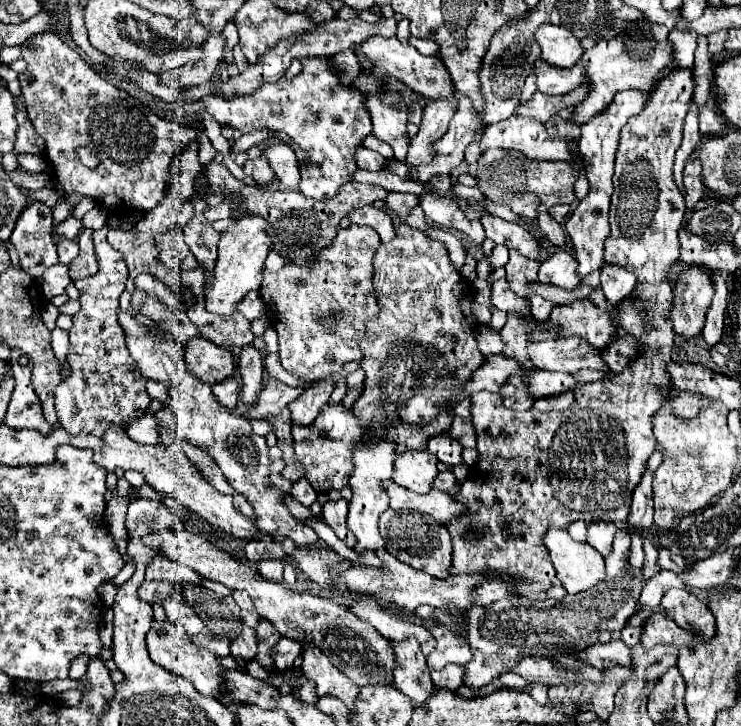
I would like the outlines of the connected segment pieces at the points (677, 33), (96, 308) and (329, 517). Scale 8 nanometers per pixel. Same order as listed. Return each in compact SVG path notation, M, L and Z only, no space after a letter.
M675 27L669 35L669 41L673 43L675 49L675 61L683 67L693 67L693 53L697 47L697 35L687 31L687 29L679 29Z
M103 227L93 233L99 271L93 277L75 281L81 289L81 309L73 315L73 327L69 331L69 365L73 373L55 389L59 425L71 435L83 431L101 437L113 423L125 427L141 417L151 403L145 391L147 379L137 369L123 341L117 312L129 271L123 255L109 245L107 231L109 227Z
M339 499L339 501L327 501L323 505L323 519L327 521L327 525L335 531L335 535L347 543L347 547L353 549L355 539L353 533L349 533L347 529L348 501Z

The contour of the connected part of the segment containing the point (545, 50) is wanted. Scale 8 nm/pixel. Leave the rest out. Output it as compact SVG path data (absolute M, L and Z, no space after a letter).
M541 25L535 41L541 45L541 61L557 67L573 67L583 55L581 41L565 27Z

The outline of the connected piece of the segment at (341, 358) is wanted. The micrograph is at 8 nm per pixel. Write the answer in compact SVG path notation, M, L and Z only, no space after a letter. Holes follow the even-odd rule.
M361 225L341 229L333 243L319 251L313 267L285 265L279 273L263 269L261 299L265 303L265 317L279 335L279 357L283 369L295 373L311 383L327 375L335 375L349 361L359 361L361 337L365 335L365 321L377 317L379 305L373 291L373 257L381 245L377 231ZM341 309L343 319L339 329L327 333L319 323L323 313Z

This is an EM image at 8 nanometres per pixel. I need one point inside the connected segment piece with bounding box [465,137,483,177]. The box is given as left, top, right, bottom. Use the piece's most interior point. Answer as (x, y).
(472, 155)

